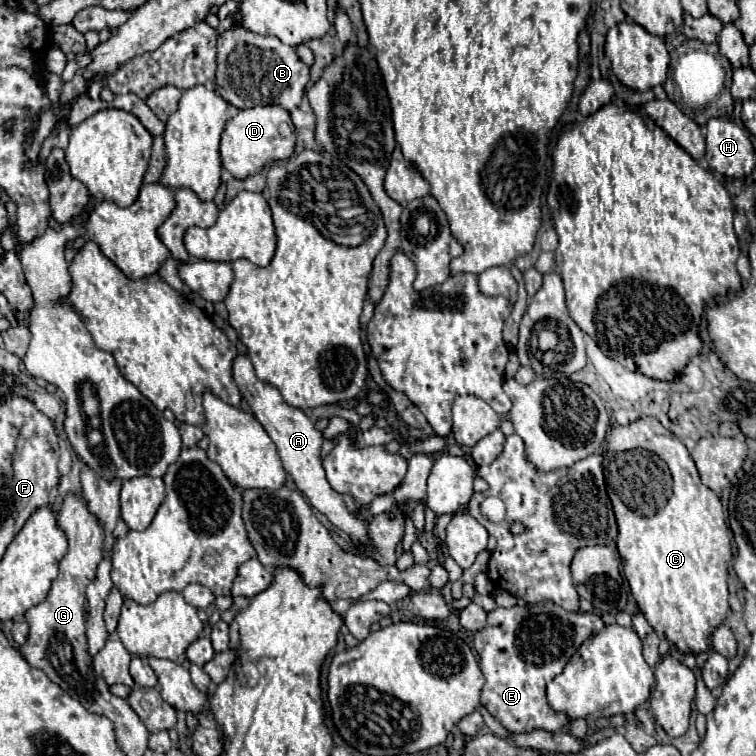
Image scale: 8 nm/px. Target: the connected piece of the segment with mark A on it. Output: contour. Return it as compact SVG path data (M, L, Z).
M238 355L238 359L234 361L234 381L236 381L242 397L248 401L256 419L262 423L262 427L266 429L270 439L276 443L278 455L284 463L284 469L292 475L296 487L306 495L310 505L316 507L320 513L324 513L328 517L328 521L338 531L344 531L346 535L350 535L350 539L354 541L358 551L368 547L372 541L368 537L368 525L364 523L364 519L358 513L360 509L356 505L356 499L352 499L352 495L336 493L326 479L322 459L320 459L320 449L322 449L324 437L322 437L322 431L318 431L314 427L314 421L302 409L288 405L276 387L270 387L268 383L260 381L254 375L252 361L246 355Z

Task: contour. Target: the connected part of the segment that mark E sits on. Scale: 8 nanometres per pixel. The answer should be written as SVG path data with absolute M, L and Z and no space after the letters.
M542 601L510 609L498 607L488 613L486 623L484 631L474 633L474 649L480 655L480 669L486 679L482 705L512 733L534 729L550 733L564 731L568 717L550 709L546 701L546 683L566 667L592 631L604 627L602 617L596 613L568 613L552 601Z

